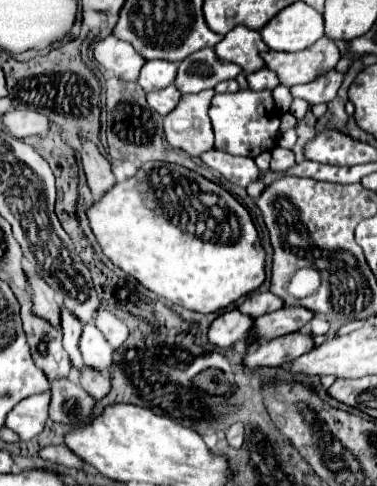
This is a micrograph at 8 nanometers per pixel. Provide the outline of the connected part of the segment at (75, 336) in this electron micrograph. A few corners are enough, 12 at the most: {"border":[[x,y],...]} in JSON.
{"border":[[69,311],[61,313],[63,347],[71,367],[85,367],[79,355],[83,325]]}

